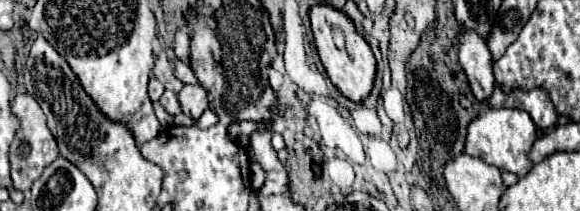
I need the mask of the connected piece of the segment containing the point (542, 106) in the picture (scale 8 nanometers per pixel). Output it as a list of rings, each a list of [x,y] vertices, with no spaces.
[[[496,84],[496,90],[488,102],[490,108],[518,108],[518,110],[526,110],[530,114],[530,118],[534,120],[534,124],[542,130],[554,126],[556,122],[556,114],[554,108],[550,106],[550,98],[544,90],[516,90],[512,94],[504,94],[500,90],[500,86]]]

